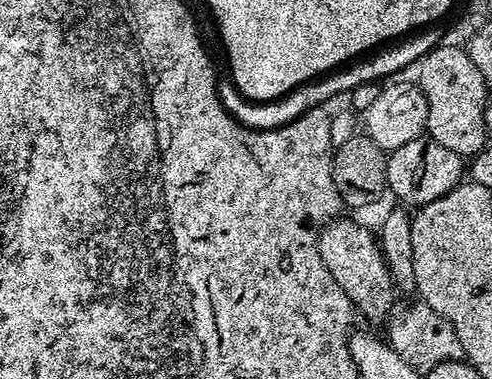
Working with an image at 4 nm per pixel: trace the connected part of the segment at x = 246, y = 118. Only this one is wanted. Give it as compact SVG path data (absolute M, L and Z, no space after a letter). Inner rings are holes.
M433 29L418 30L416 33L394 42L392 45L386 46L384 49L378 50L376 53L370 54L368 57L346 66L344 69L334 70L332 73L326 74L316 81L303 83L300 87L295 87L293 90L288 91L285 95L281 96L280 99L250 101L233 86L228 78L223 79L223 77L217 79L217 96L221 99L221 104L225 106L226 111L228 111L237 122L243 123L247 127L254 129L281 127L285 123L291 122L293 119L298 119L302 113L309 111L312 107L320 107L328 104L328 99L333 99L336 95L342 94L341 96L344 96L346 93L354 91L356 87L364 83L388 80L390 77L393 77L388 77L388 75L393 75L396 71L401 71L404 67L411 66L412 63L413 66L420 64L421 58L423 58L430 49L438 46L438 44L442 42L442 32L440 30L429 30Z

